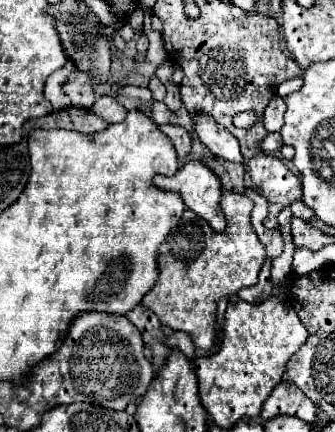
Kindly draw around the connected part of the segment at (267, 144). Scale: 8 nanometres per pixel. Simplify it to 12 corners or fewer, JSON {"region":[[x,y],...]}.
{"region":[[268,133],[260,143],[266,153],[276,153],[282,147],[278,133]]}

